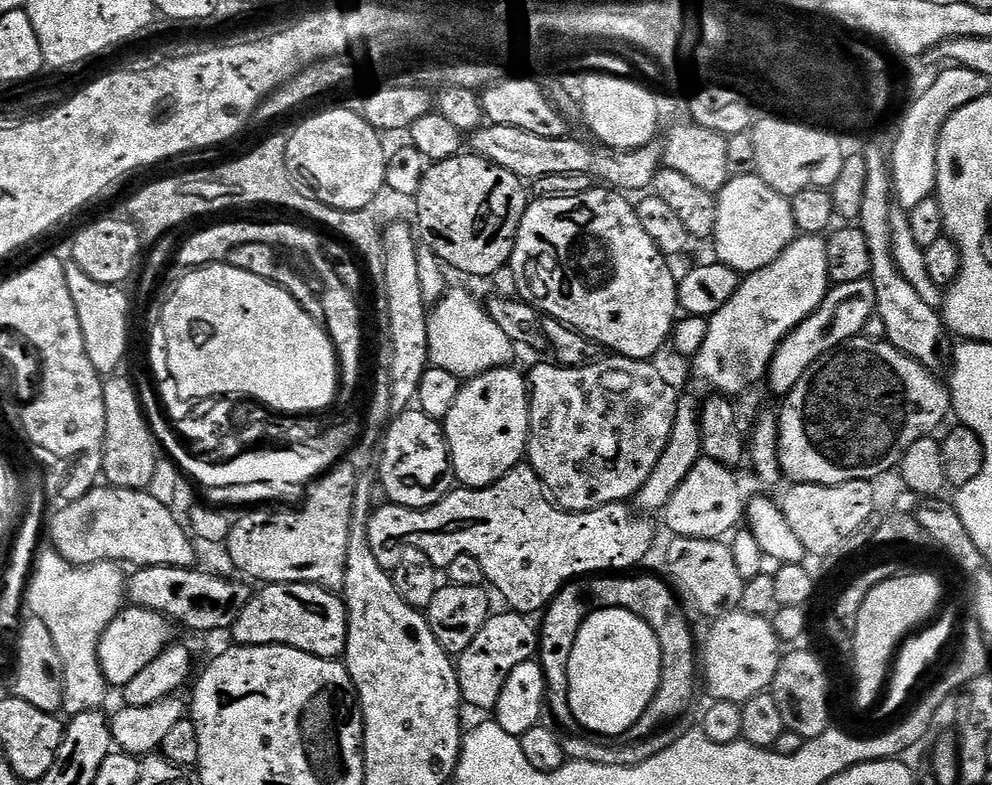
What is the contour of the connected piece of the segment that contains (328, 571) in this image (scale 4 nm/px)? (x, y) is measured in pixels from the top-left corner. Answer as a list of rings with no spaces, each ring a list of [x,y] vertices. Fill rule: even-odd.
[[[344,458],[307,485],[308,497],[301,508],[292,508],[289,512],[245,511],[248,513],[237,524],[235,521],[229,527],[226,541],[235,571],[249,581],[260,580],[261,585],[313,584],[329,590],[343,589],[346,578],[346,546],[350,542],[354,494],[360,478],[361,473],[354,470],[351,459]]]

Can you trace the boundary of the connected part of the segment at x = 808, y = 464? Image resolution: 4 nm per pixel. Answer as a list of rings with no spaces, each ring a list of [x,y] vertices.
[[[855,338],[846,341],[839,348],[827,353],[814,362],[805,372],[805,376],[794,386],[791,393],[783,401],[784,409],[779,409],[780,422],[780,470],[789,481],[798,484],[845,484],[855,480],[873,480],[878,474],[893,471],[905,450],[924,436],[932,436],[935,428],[953,411],[952,398],[949,389],[939,380],[935,371],[924,368],[918,361],[904,356],[894,345],[871,338]]]

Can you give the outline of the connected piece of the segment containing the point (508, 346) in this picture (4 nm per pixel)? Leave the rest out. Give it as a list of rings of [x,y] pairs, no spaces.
[[[449,287],[428,313],[428,341],[431,367],[441,368],[454,374],[461,382],[486,374],[495,368],[507,368],[518,352],[517,345],[506,338],[498,322],[490,318],[487,307],[479,304],[464,288]]]

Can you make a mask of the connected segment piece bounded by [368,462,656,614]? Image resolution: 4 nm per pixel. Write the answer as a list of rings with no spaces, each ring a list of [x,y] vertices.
[[[521,462],[495,484],[485,488],[457,487],[429,508],[404,508],[389,502],[368,517],[368,537],[374,558],[389,570],[395,568],[398,553],[406,548],[422,550],[441,570],[448,569],[454,558],[470,554],[470,558],[478,558],[485,581],[500,591],[511,611],[540,614],[565,584],[580,578],[576,576],[624,574],[639,569],[636,567],[651,554],[652,543],[656,540],[656,528],[648,520],[651,519],[638,514],[635,507],[624,502],[598,506],[589,512],[566,512],[550,499],[544,483],[531,466]]]

